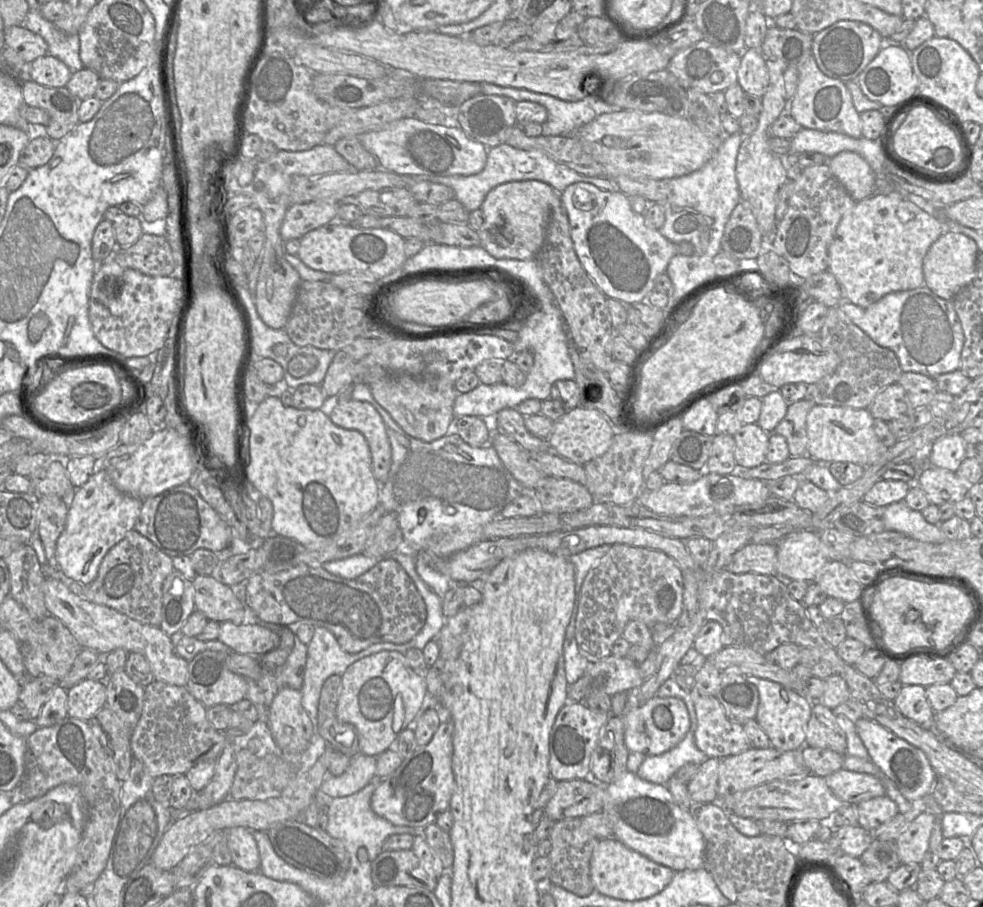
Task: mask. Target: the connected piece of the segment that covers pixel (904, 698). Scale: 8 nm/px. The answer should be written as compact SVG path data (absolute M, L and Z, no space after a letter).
M903 685L894 703L905 717L919 725L930 725L934 719L935 712L923 686Z

